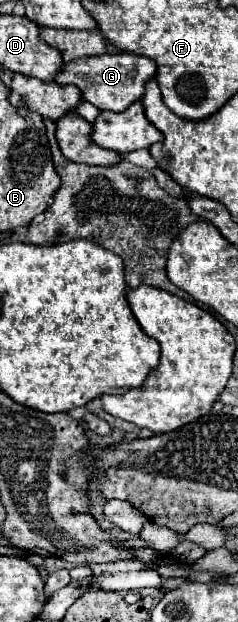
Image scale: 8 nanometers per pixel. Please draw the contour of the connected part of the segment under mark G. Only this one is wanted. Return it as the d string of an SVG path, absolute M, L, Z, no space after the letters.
M119 52L119 54L101 54L93 58L77 58L67 62L61 72L57 74L55 82L57 84L75 84L81 90L83 100L91 102L99 110L111 110L111 112L123 112L129 108L133 102L141 100L145 94L145 82L155 76L157 64L139 54L129 54L129 52Z

